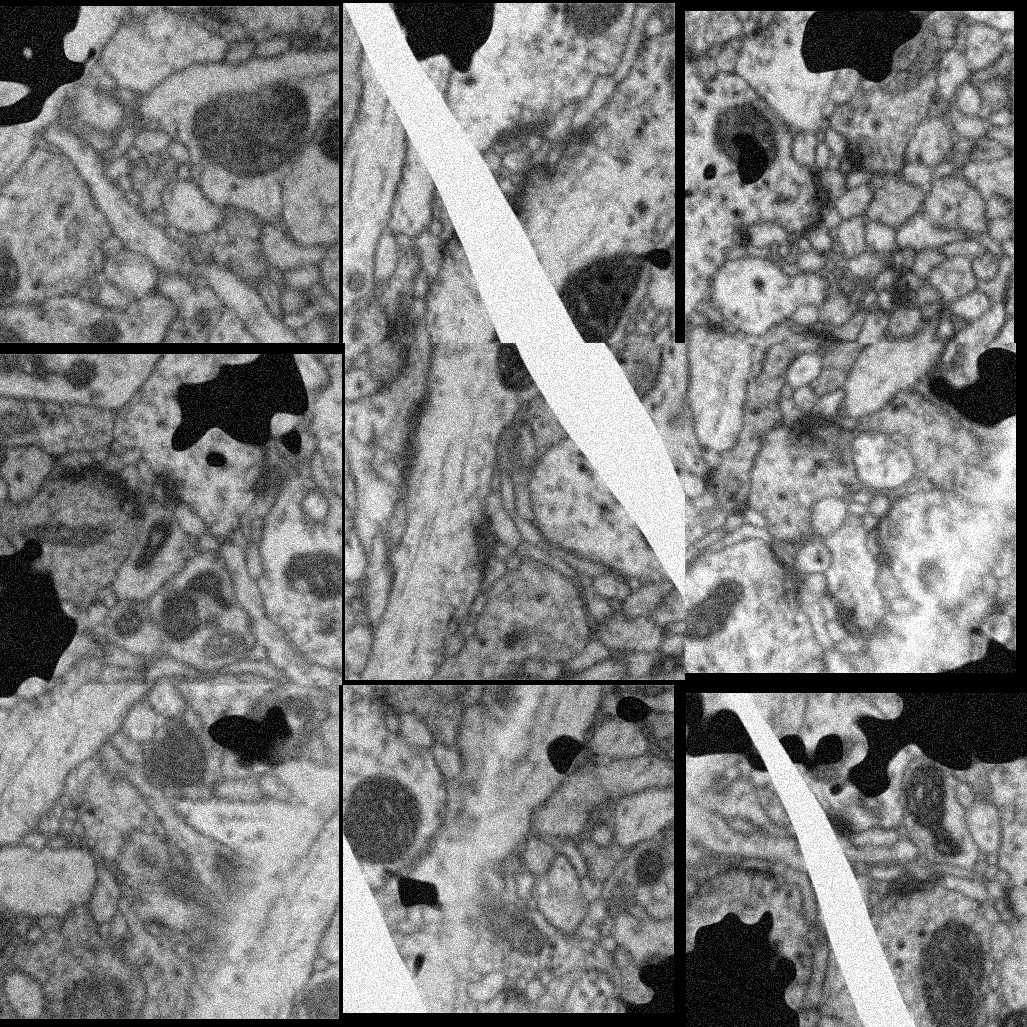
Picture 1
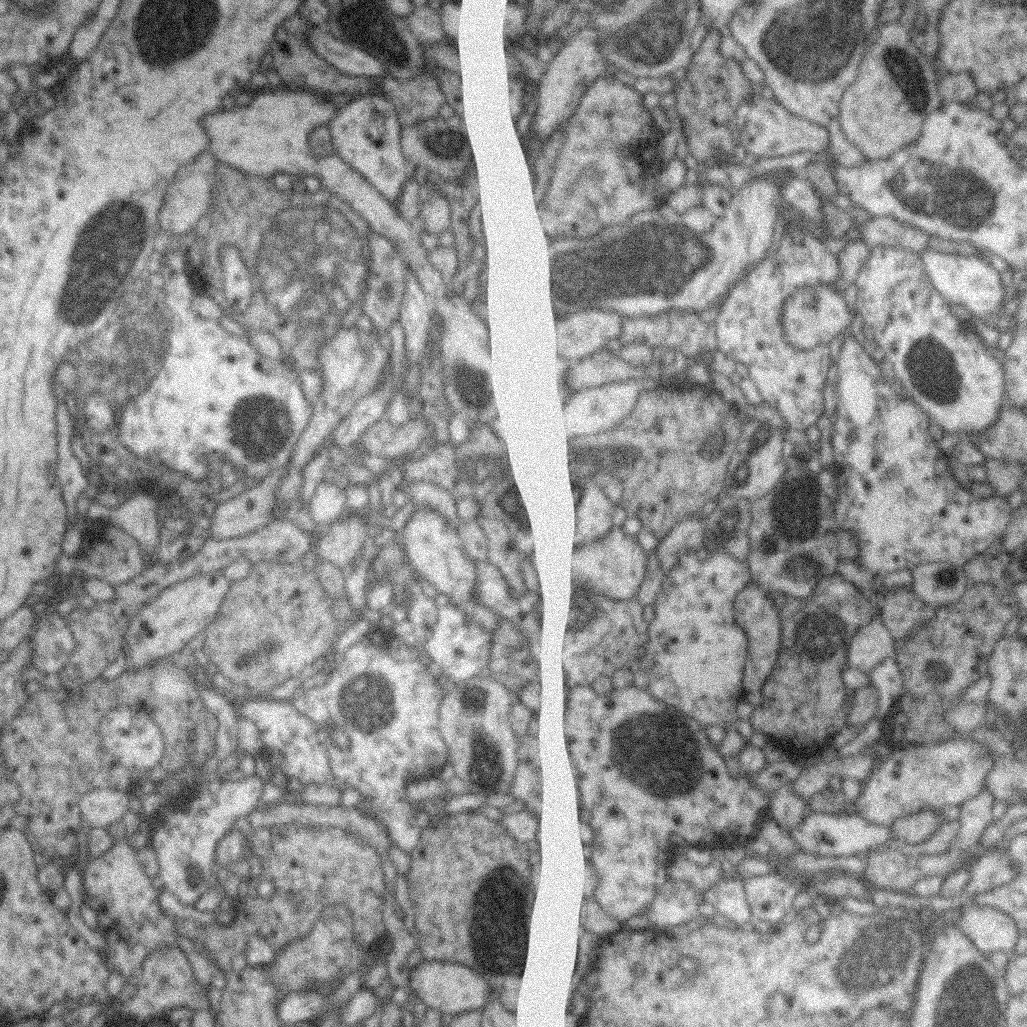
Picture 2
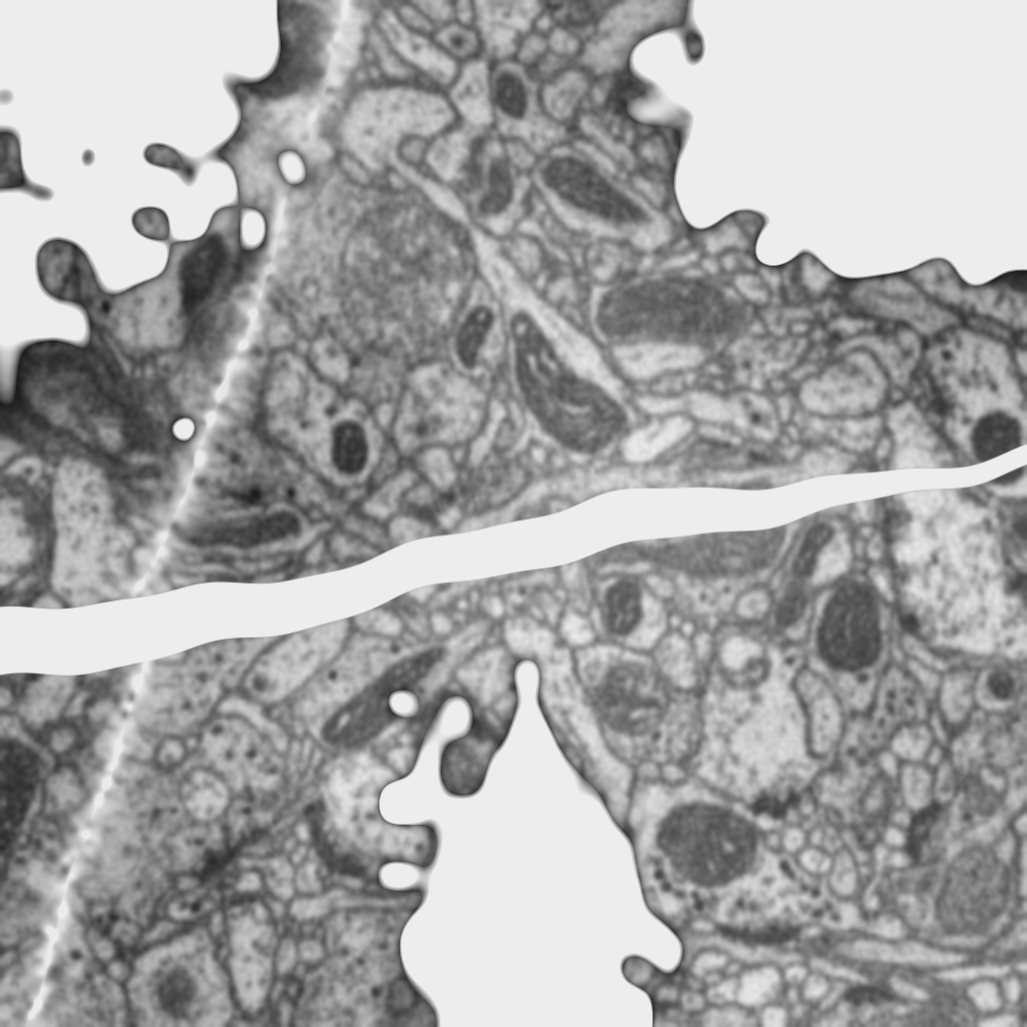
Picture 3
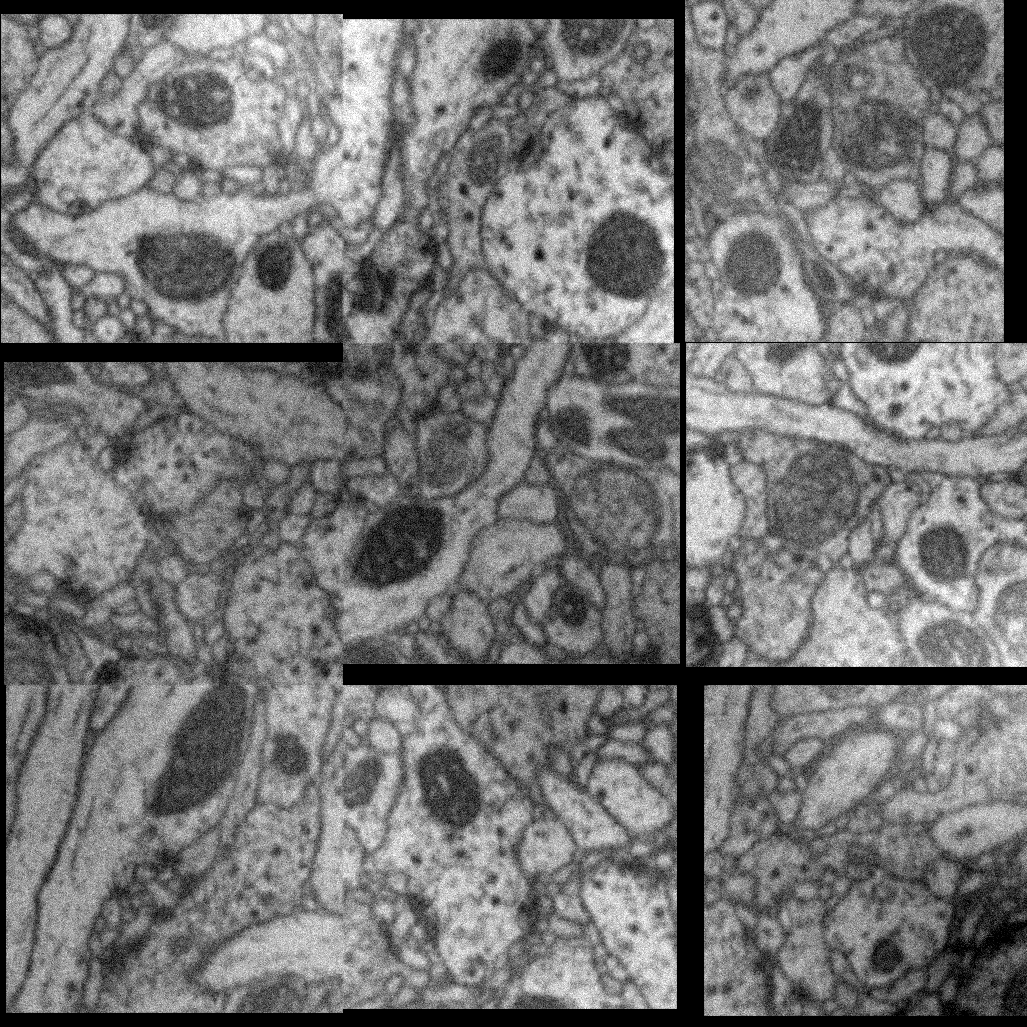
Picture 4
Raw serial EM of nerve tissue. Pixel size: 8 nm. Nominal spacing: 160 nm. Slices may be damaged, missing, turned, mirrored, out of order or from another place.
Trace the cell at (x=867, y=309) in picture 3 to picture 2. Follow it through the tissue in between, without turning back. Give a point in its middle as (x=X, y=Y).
(x=885, y=231)

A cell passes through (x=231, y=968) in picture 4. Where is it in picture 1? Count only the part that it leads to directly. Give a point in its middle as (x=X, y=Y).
(x=29, y=883)

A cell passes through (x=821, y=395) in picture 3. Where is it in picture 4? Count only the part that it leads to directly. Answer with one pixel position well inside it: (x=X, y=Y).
(x=547, y=846)

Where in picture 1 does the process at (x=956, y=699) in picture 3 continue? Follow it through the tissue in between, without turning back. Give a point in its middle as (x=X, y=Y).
(x=984, y=48)

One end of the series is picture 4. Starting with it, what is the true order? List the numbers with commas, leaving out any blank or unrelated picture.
4, 1, 2, 3

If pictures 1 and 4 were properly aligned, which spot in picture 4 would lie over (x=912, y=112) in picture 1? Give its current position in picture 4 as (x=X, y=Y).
(x=822, y=547)

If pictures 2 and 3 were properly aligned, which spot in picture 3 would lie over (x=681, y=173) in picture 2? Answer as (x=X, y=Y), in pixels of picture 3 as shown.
(x=736, y=230)

